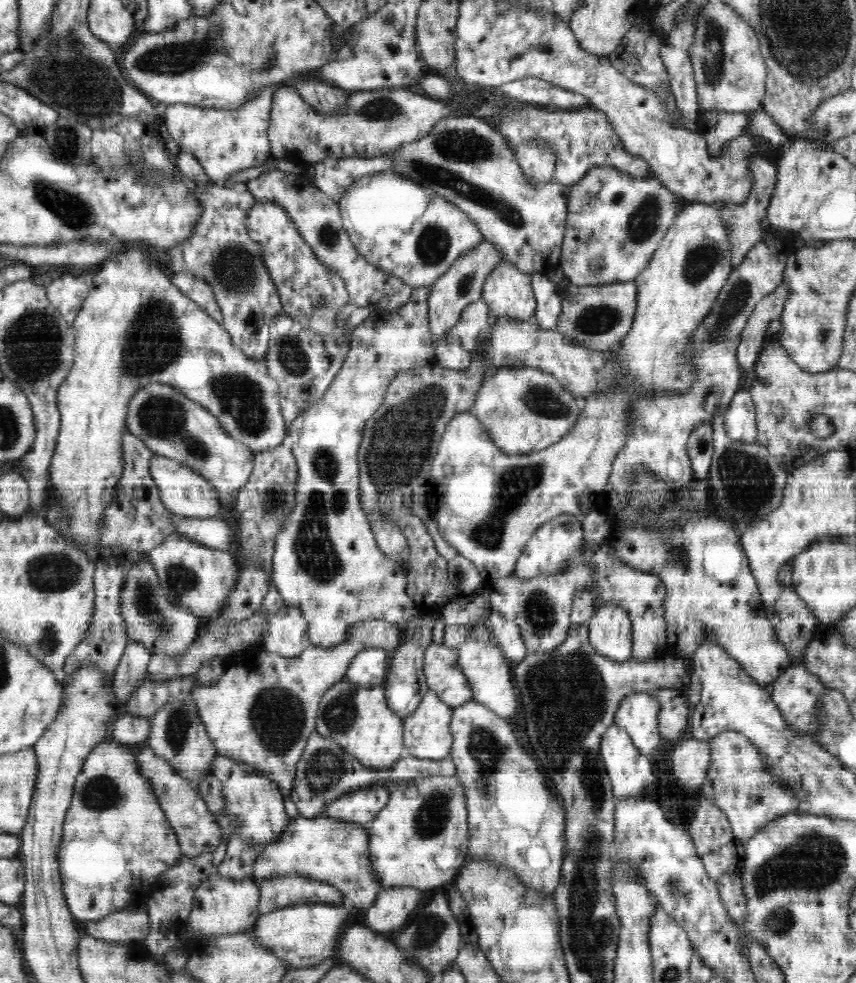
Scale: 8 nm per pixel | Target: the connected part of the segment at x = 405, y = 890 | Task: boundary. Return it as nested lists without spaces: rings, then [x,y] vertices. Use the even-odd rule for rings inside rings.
[[[412,886],[382,888],[374,905],[367,910],[363,924],[377,933],[400,928],[420,904],[424,891]]]

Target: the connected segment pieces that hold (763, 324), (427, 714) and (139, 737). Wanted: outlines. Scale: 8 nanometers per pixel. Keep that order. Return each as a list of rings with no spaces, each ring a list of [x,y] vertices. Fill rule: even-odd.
[[[783,280],[777,289],[762,298],[751,312],[737,348],[737,359],[741,372],[752,370],[755,366],[760,351],[764,348],[770,323],[772,320],[779,320],[788,294],[790,294],[788,283]]]
[[[429,690],[424,695],[420,704],[403,720],[403,743],[412,756],[433,761],[449,757],[453,744],[450,732],[452,712],[454,712],[454,708],[442,702],[442,699],[434,691]]]
[[[124,715],[110,724],[109,738],[121,745],[140,748],[146,746],[151,722],[146,717]]]

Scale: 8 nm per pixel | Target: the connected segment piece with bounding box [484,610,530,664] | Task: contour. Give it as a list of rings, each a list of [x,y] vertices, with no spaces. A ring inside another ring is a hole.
[[[491,610],[484,622],[489,628],[491,641],[502,648],[510,663],[518,663],[530,653],[522,640],[520,627],[506,620],[501,612]]]

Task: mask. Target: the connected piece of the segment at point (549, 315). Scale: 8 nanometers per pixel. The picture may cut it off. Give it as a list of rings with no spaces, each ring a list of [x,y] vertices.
[[[532,273],[530,284],[537,304],[534,319],[542,329],[554,329],[562,310],[560,286],[548,279],[544,273]]]

